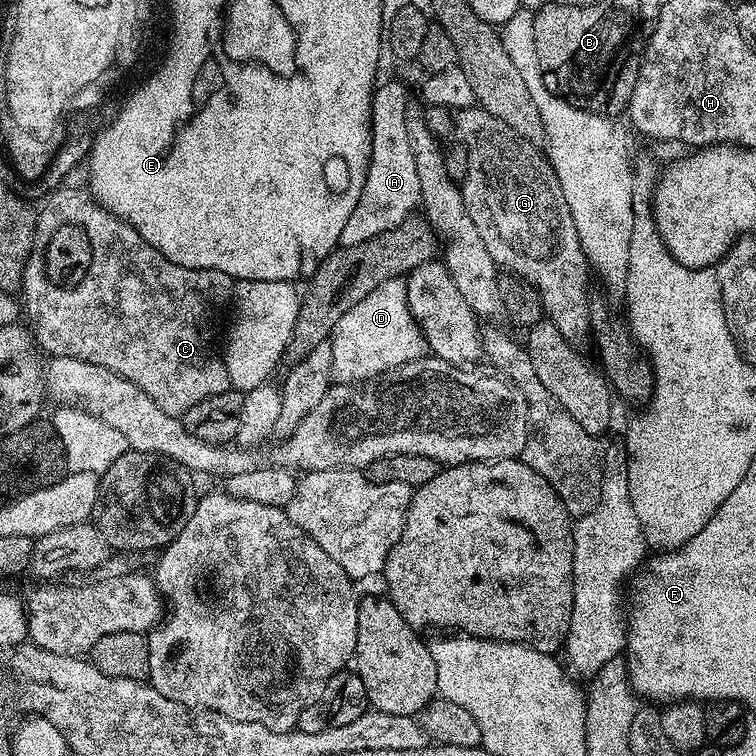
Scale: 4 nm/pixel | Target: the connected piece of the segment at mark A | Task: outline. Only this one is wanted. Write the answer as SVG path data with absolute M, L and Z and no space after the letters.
M388 80L379 85L374 93L375 99L388 100L384 105L372 110L372 149L366 182L362 186L362 198L358 198L358 206L354 206L354 214L346 222L342 230L340 244L343 247L358 246L378 234L393 232L398 225L417 211L420 203L420 187L418 186L418 166L414 166L414 150L410 150L410 138L406 134L404 112L392 100L404 100L408 92L400 80Z

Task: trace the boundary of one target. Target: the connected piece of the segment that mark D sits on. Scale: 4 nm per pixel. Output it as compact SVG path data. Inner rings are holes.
M403 279L382 282L358 306L346 310L330 337L334 360L332 378L338 384L358 384L375 380L425 355L424 335L412 318L408 305L408 285Z

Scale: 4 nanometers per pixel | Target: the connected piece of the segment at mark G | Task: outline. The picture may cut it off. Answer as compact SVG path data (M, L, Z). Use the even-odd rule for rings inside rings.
M479 106L461 108L455 113L454 132L457 137L460 135L462 143L468 144L462 191L466 210L470 210L474 226L478 226L478 234L482 237L482 242L486 242L490 258L494 258L496 265L505 273L520 277L538 290L545 317L554 326L558 326L558 330L567 340L579 342L589 339L592 327L590 307L588 308L590 267L580 245L570 206L566 206L558 174L554 174L547 155L537 145L514 134L514 130L506 126L506 122L498 122L494 114Z

